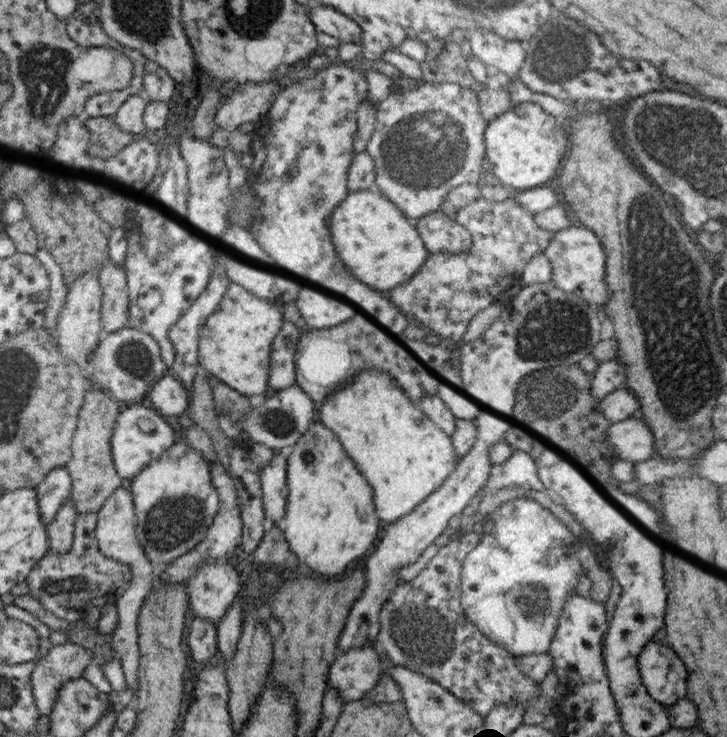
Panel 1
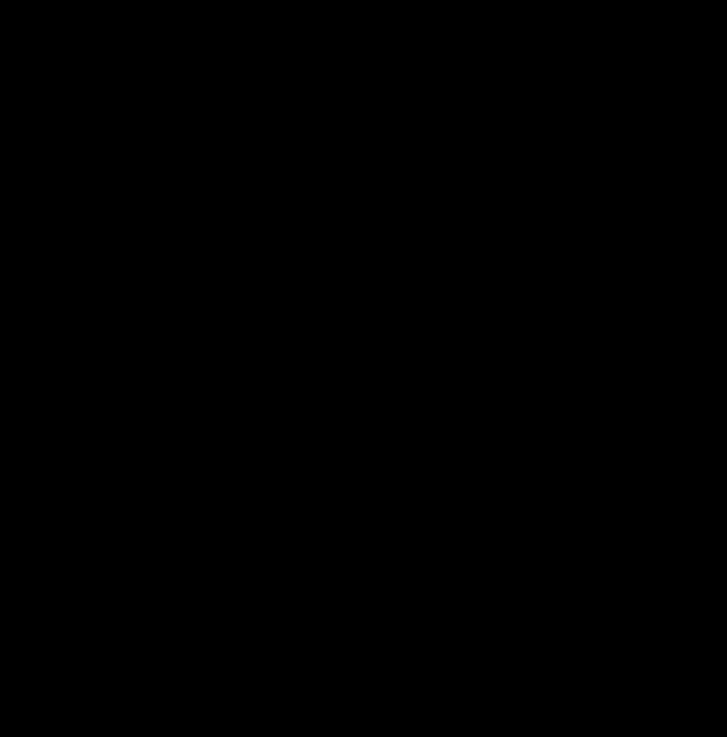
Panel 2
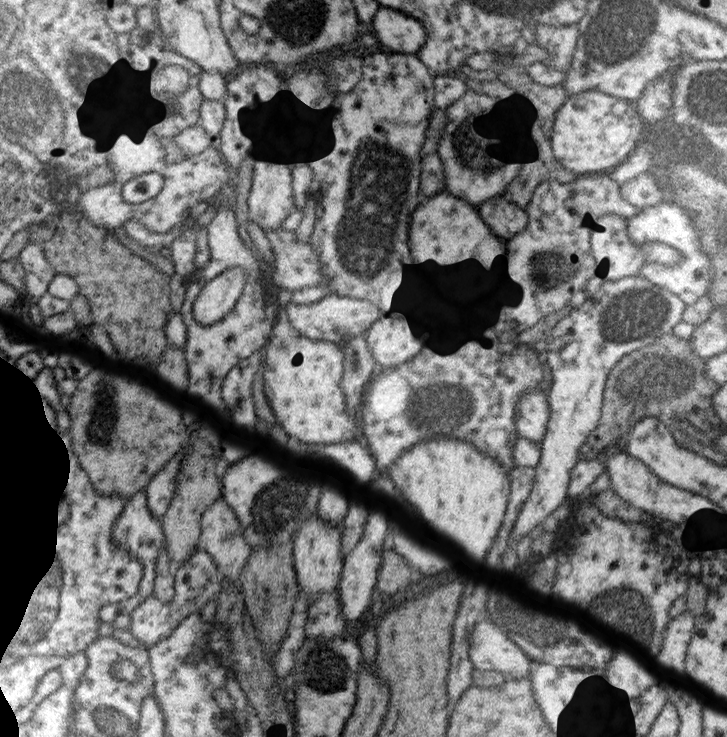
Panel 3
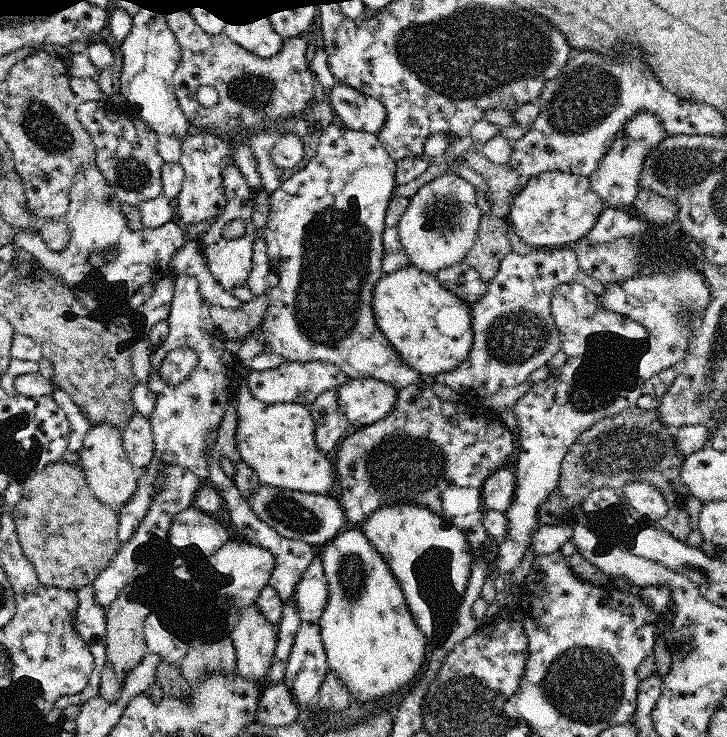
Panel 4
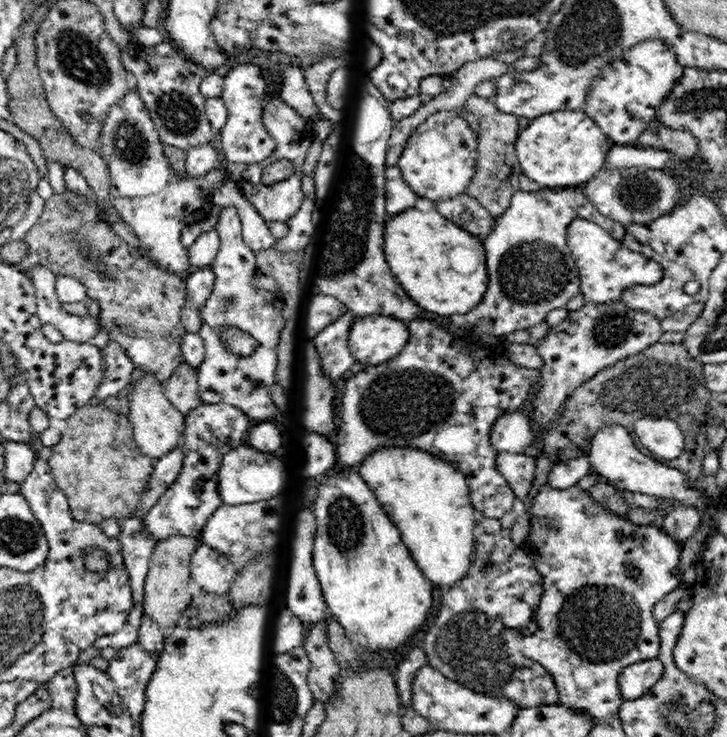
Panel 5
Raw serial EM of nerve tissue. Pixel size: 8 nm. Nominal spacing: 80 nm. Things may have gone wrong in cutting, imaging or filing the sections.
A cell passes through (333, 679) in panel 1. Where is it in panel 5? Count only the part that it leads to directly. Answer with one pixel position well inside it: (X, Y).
(453, 708)

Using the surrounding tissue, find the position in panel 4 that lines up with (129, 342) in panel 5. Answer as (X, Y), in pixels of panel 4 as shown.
(83, 401)

